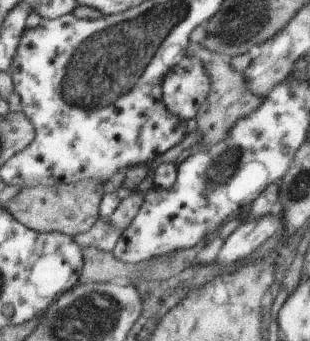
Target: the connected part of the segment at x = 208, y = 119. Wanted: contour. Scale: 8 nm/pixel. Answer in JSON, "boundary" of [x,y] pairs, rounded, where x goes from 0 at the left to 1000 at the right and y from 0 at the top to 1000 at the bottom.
{"boundary":[[[639,126],[629,135],[629,158],[661,182],[668,217],[681,232],[668,299],[652,311],[648,328],[635,340],[642,375],[658,393],[658,434],[674,434],[674,428],[729,408],[739,399],[739,387],[752,381],[752,370],[771,352],[810,340],[832,311],[845,305],[852,287],[819,279],[806,267],[803,243],[794,240],[790,223],[774,211],[758,211],[739,194],[739,182],[719,176],[719,164],[710,155],[681,152]]]}

